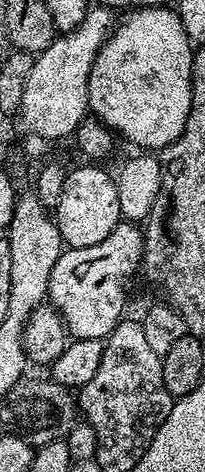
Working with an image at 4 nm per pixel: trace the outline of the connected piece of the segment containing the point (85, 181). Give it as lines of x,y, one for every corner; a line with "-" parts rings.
83,163
80,169
71,169
64,179
60,201
53,208
53,216
66,248
80,249
101,243
101,239
105,239
105,235
112,233
121,223
116,178
111,178
103,167
95,163

